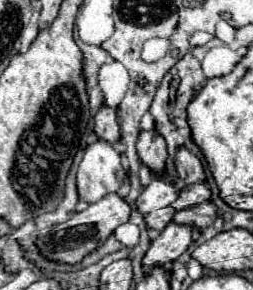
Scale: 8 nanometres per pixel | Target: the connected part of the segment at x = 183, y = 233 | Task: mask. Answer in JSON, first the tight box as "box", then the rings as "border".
{"box":[142,223,192,269],"border":[[[170,223],[156,241],[152,241],[150,249],[146,251],[142,265],[148,269],[162,267],[166,263],[176,261],[192,243],[192,229],[186,225]]]}

